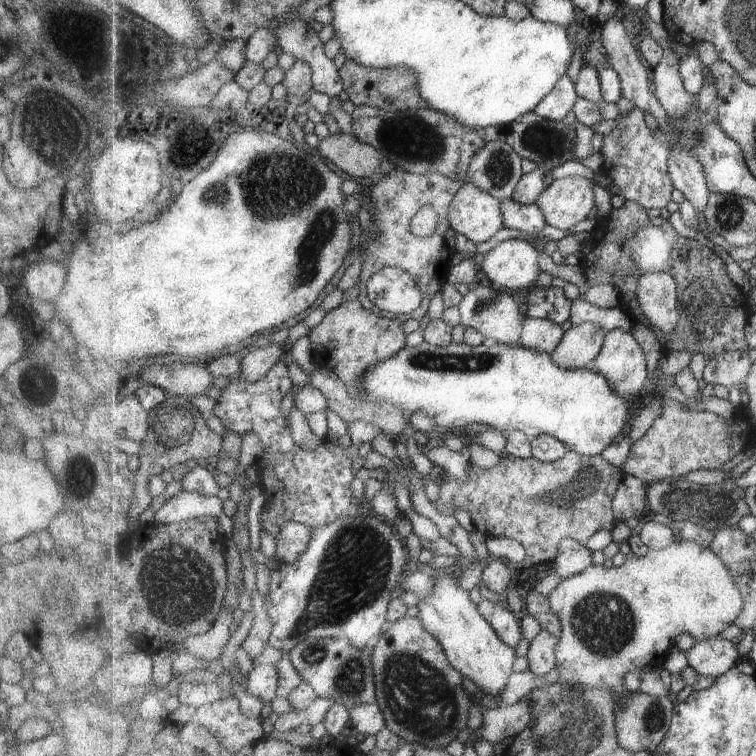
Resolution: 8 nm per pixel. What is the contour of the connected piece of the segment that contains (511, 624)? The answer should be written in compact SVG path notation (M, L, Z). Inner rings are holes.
M483 599L478 604L478 608L489 624L492 624L493 628L496 629L501 640L504 640L505 644L511 648L516 649L519 642L523 640L523 634L521 634L521 624L517 622L513 611L503 602L492 602L487 599Z

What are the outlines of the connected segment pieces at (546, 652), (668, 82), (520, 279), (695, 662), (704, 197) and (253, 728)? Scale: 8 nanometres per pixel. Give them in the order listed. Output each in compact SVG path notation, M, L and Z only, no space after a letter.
M542 629L530 642L528 659L530 662L529 671L537 676L551 673L551 670L558 668L556 652L560 644L560 637L555 636L549 630Z
M665 52L665 58L655 68L657 100L663 104L671 118L683 118L697 103L697 95L690 93L684 85L680 65L682 58L677 52Z
M507 239L485 253L481 272L496 288L517 292L532 290L542 273L539 268L541 252L527 240Z
M716 636L711 640L696 642L687 652L690 666L700 676L716 678L729 672L742 656L736 640Z
M677 142L671 148L673 148L672 160L668 168L672 174L672 182L684 198L704 214L709 195L712 193L707 186L705 168L695 156L691 156L691 153L683 146L679 146Z
M227 694L211 703L211 706L193 708L191 706L181 704L172 715L171 722L177 724L189 723L207 726L211 732L215 732L215 734L217 734L217 738L221 740L221 744L223 744L223 746L233 748L235 752L241 752L243 748L253 747L263 738L267 737L265 732L263 732L263 726L261 726L262 719L245 716L245 714L243 714L243 710L241 710L241 706L239 706L239 700L237 697Z

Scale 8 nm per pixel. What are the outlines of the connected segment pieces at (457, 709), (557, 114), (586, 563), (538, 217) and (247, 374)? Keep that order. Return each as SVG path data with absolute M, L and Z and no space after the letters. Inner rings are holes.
M403 617L389 624L373 643L373 668L376 673L377 703L384 712L387 727L398 734L403 741L424 744L433 750L444 749L455 739L462 739L467 732L469 710L473 704L472 692L463 689L464 676L449 662L443 645L424 627L423 620Z
M565 75L534 111L545 120L565 120L565 116L574 110L579 97L576 84Z
M572 537L561 540L559 552L555 557L555 573L561 580L567 580L571 576L577 576L585 572L593 565L591 560L592 550L579 541L573 540Z
M507 198L502 201L502 211L505 227L524 231L531 238L539 236L548 224L544 212L537 203L527 205Z
M272 343L247 354L243 353L242 377L252 382L265 378L277 363L288 358L281 347L283 347L281 343Z

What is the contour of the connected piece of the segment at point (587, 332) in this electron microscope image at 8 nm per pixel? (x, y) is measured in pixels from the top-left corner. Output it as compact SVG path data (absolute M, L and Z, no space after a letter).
M591 322L572 325L553 353L557 364L565 369L592 367L597 355L604 347L608 331Z

